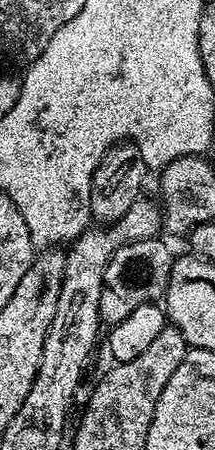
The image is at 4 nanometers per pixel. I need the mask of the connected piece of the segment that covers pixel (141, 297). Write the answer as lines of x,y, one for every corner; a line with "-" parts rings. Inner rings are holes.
161,238
128,241
112,253
98,302
98,314
103,324
113,325
124,321
132,309
140,309
140,305
161,300
165,296
176,255
170,252
168,244
162,242

